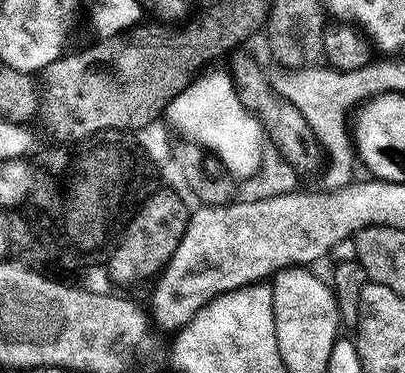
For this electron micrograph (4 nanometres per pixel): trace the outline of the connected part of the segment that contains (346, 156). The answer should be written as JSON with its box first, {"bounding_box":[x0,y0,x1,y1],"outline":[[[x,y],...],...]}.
{"bounding_box":[272,65,358,193],"outline":[[[326,65],[294,70],[282,69],[278,71],[278,77],[273,78],[272,81],[275,92],[297,107],[297,110],[308,120],[308,125],[312,127],[319,146],[325,151],[325,154],[327,151],[332,162],[329,163],[326,169],[325,185],[323,186],[332,193],[349,188],[353,184],[355,180],[354,163],[356,165],[358,161],[351,132],[350,135],[348,133],[347,109],[336,109],[336,113],[328,114],[328,99],[320,99],[320,93],[334,93],[338,72],[338,69],[332,69]]]}

